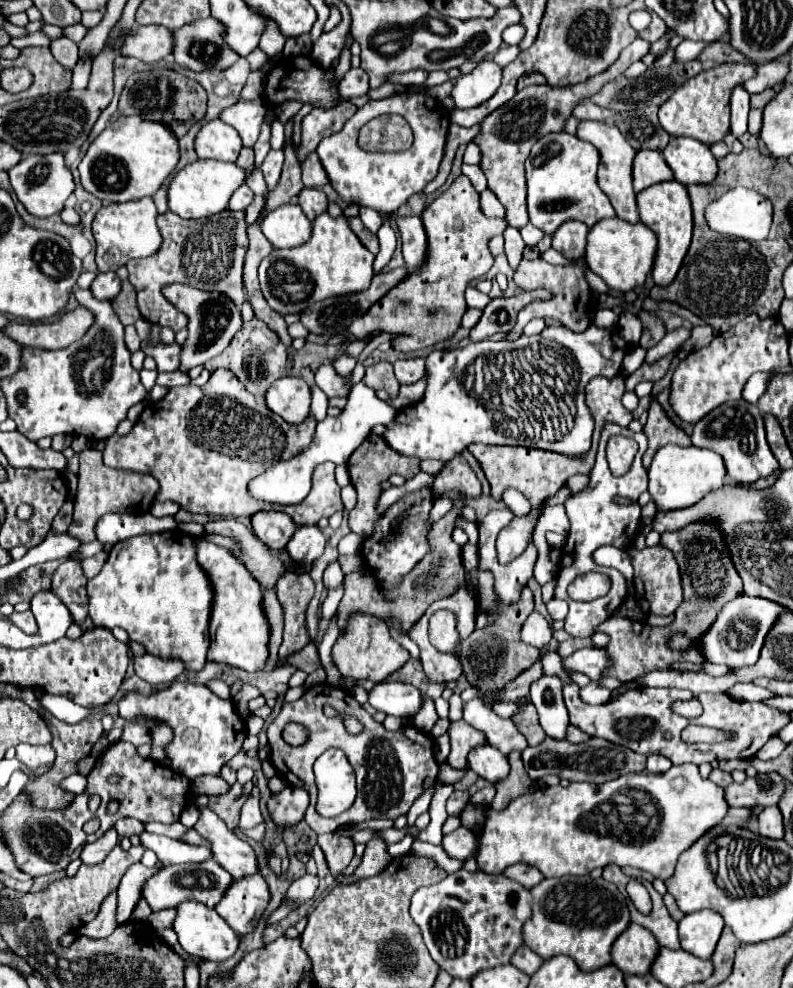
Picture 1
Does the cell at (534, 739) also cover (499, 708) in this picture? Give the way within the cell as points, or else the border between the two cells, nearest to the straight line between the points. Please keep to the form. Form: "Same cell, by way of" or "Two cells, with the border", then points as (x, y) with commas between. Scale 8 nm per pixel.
Two cells, with the border (510, 717), (514, 715), (515, 711), (517, 711), (518, 706), (520, 706), (522, 702), (526, 701), (527, 697)

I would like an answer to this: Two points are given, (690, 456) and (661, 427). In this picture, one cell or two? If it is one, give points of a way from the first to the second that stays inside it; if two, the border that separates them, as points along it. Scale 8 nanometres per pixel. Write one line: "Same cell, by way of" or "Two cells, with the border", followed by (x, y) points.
Two cells, with the border (648, 470), (653, 457), (661, 447), (671, 443), (680, 444), (680, 446), (689, 446), (691, 444)

